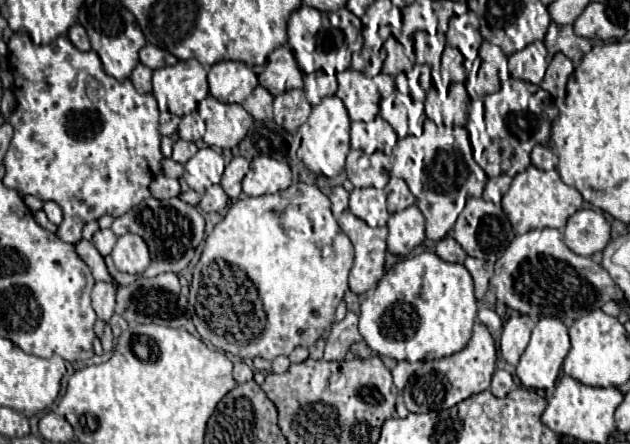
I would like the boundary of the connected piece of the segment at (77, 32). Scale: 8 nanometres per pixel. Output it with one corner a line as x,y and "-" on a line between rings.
74,24
74,26
68,30
68,38
70,38
70,42
72,42
78,50
82,50
82,52
92,50
92,48
90,48
90,38
88,38
86,30
84,30
80,24

